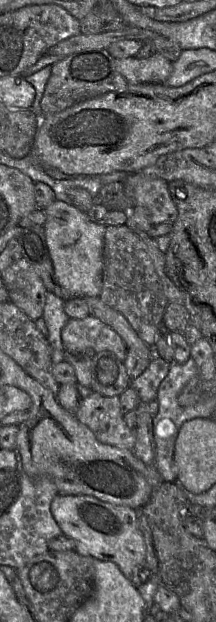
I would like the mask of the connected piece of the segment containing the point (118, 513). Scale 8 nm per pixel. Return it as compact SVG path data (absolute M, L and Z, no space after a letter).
M58 494L52 500L51 513L63 534L75 542L75 551L102 561L115 563L126 578L144 566L146 546L137 510L113 505L88 495Z

